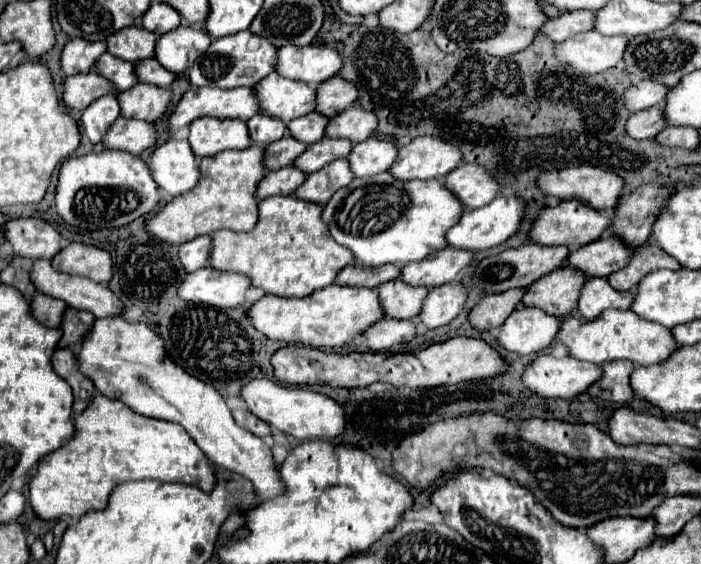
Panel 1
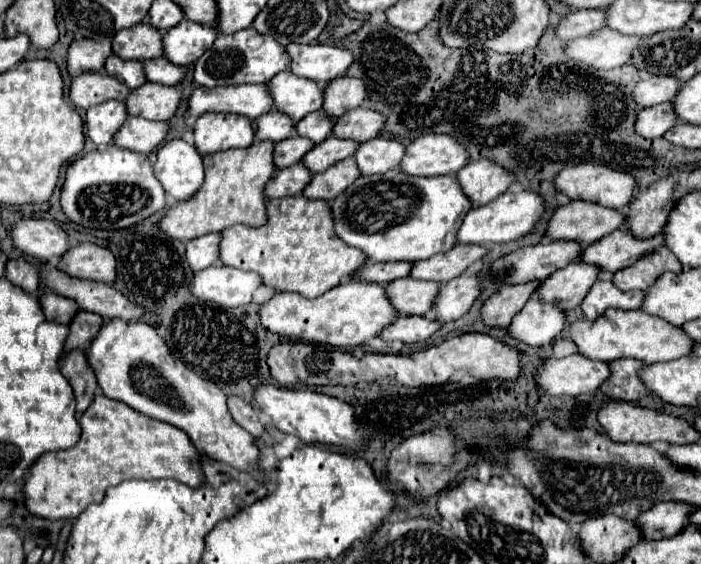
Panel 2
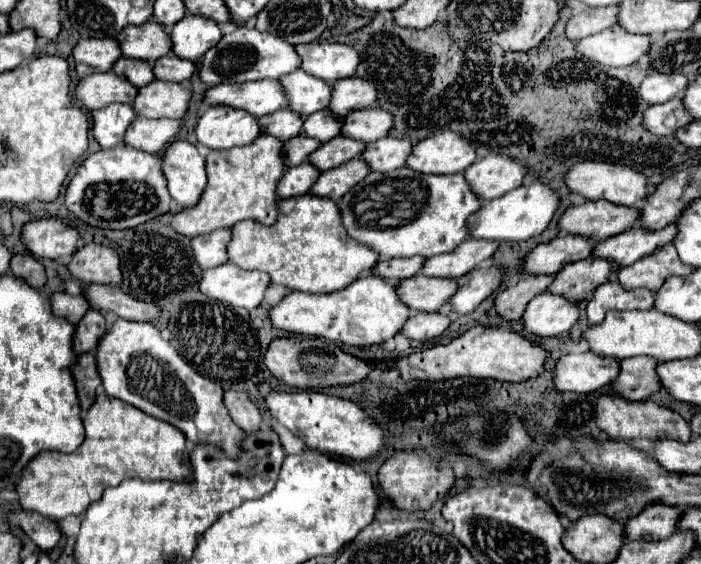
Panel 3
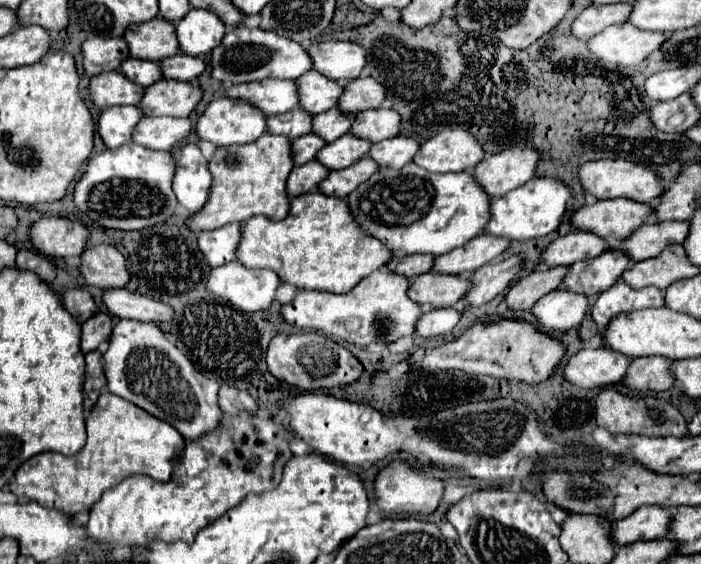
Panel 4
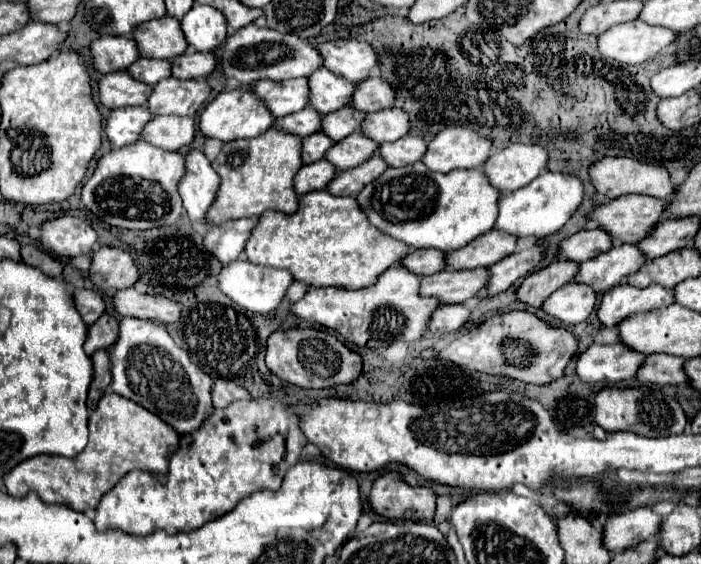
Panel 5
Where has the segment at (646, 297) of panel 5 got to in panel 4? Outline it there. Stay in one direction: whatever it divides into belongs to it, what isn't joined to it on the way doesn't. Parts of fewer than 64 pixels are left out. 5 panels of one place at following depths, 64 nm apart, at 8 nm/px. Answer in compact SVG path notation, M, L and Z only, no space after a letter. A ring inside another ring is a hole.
M618 280L608 290L600 292L598 300L590 308L590 314L592 320L598 324L598 328L602 330L608 324L608 320L616 314L630 310L644 310L644 308L660 308L660 306L662 306L662 290L650 286L642 290L632 290L628 288L628 284Z

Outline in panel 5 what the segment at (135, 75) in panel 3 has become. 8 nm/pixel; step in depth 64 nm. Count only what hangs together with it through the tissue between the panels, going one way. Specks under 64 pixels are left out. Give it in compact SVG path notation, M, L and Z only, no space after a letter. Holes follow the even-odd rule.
M138 58L134 64L130 64L128 74L132 78L136 78L138 82L144 84L158 84L160 80L170 76L170 62L168 60L146 60L146 58Z

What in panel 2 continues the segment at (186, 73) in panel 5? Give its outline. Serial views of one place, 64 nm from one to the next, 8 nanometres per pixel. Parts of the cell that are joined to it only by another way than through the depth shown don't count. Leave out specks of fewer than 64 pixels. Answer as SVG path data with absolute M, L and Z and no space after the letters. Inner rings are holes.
M162 58L144 60L142 64L144 64L146 80L158 82L164 86L176 86L186 74L186 68L174 68L174 64L166 64L166 60L162 60Z

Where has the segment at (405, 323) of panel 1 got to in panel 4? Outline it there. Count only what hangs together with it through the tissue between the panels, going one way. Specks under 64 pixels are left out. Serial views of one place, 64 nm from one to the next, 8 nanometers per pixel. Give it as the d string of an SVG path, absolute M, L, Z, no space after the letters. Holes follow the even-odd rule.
M436 308L430 312L424 312L416 322L416 336L420 338L432 338L438 334L444 334L452 330L460 320L460 312L450 308Z

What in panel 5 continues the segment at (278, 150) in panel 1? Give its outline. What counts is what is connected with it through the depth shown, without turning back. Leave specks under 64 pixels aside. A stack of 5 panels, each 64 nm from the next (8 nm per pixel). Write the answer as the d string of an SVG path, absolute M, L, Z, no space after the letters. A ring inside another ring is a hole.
M314 132L306 138L302 138L302 164L312 164L324 156L324 152L334 146L334 140L330 140L322 132Z

